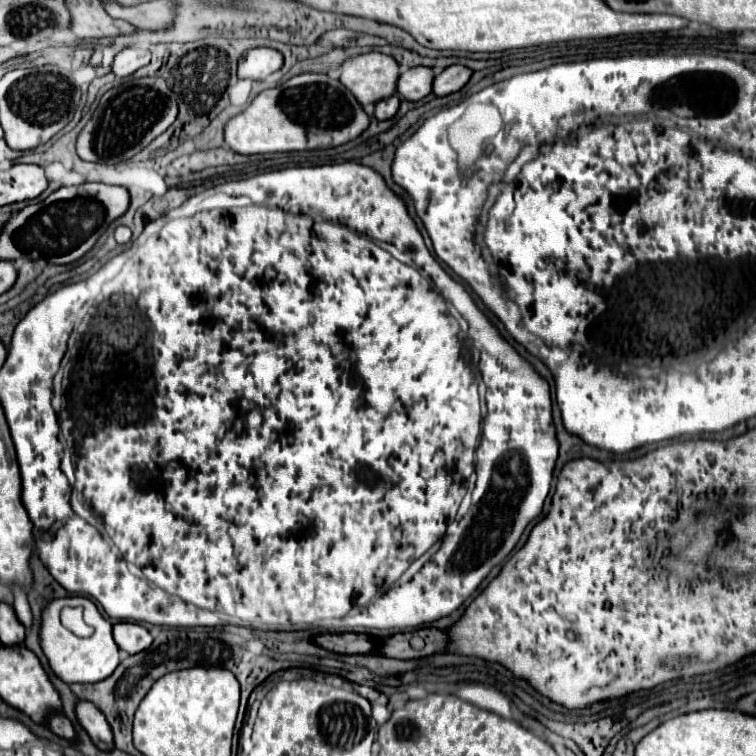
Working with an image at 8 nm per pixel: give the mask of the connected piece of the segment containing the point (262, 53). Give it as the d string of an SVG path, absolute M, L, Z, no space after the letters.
M256 47L246 51L246 55L238 61L238 79L264 81L268 75L276 73L284 63L280 51L270 47Z

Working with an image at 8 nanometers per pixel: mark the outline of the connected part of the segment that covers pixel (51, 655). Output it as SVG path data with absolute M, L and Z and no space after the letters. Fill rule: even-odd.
M64 597L64 599L52 599L42 609L42 623L40 623L40 647L50 663L50 669L60 677L64 683L96 683L114 673L114 669L120 663L120 649L114 643L112 637L112 625L106 621L96 605L86 597ZM64 605L82 605L84 607L84 621L94 627L94 635L90 637L76 637L72 631L68 631L60 623L60 611Z

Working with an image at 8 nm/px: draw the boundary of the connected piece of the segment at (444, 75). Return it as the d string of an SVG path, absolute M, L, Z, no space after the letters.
M452 65L452 67L444 69L440 75L436 75L434 95L444 97L444 95L450 95L450 93L456 93L468 83L470 77L472 77L472 69L468 69L464 65Z

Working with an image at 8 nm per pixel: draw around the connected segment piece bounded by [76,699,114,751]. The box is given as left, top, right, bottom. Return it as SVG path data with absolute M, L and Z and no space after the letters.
M78 699L76 717L78 717L78 723L84 727L84 731L90 735L90 739L94 741L96 747L100 747L104 751L114 747L110 725L106 723L106 717L102 715L102 711L98 711L98 707L94 707L94 703Z

